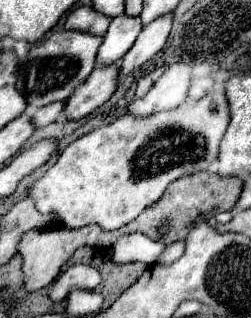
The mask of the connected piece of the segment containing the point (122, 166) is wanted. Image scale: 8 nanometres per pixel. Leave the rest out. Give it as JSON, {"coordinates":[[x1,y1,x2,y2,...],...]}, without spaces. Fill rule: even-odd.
{"coordinates":[[224,88,212,90,194,104,182,104,172,112,160,112,152,118,136,120,120,116,116,122,92,130,90,134,74,140,56,160,56,164,30,188,30,198,42,214,58,214,66,228,82,228,98,224,104,230,116,230,132,222,146,206,154,204,164,190,178,178,202,172,212,160,218,158,218,144,228,128,230,108]]}

